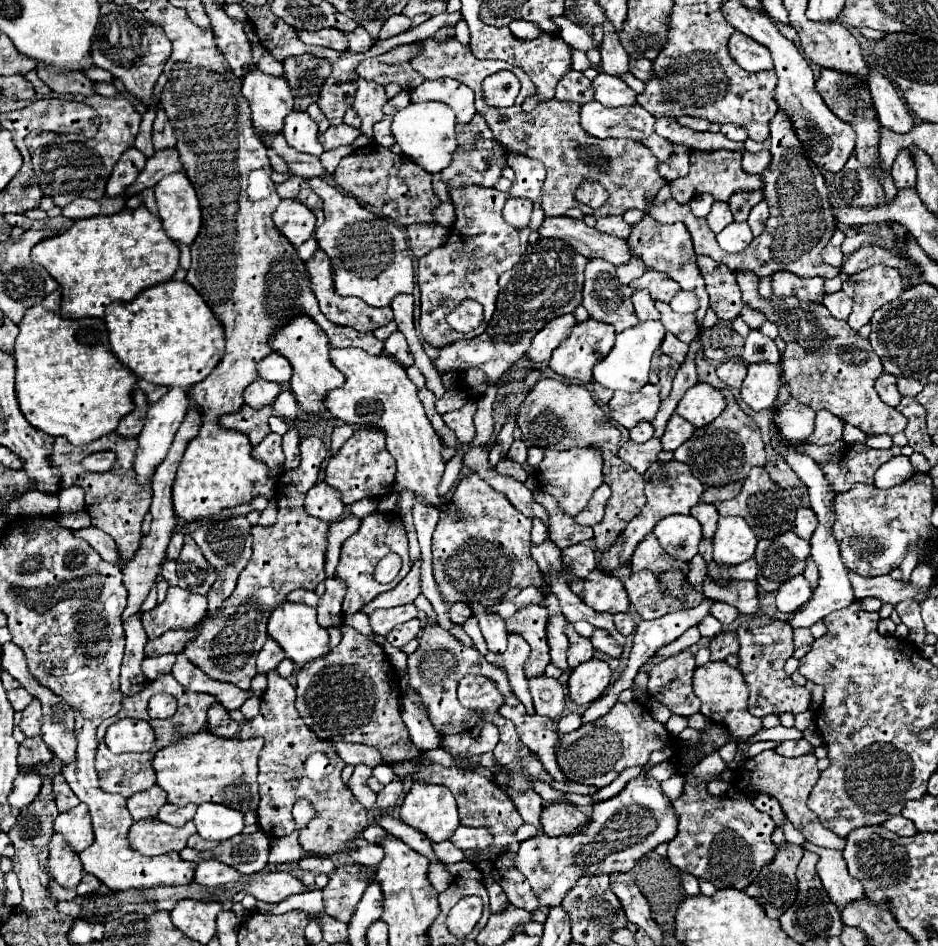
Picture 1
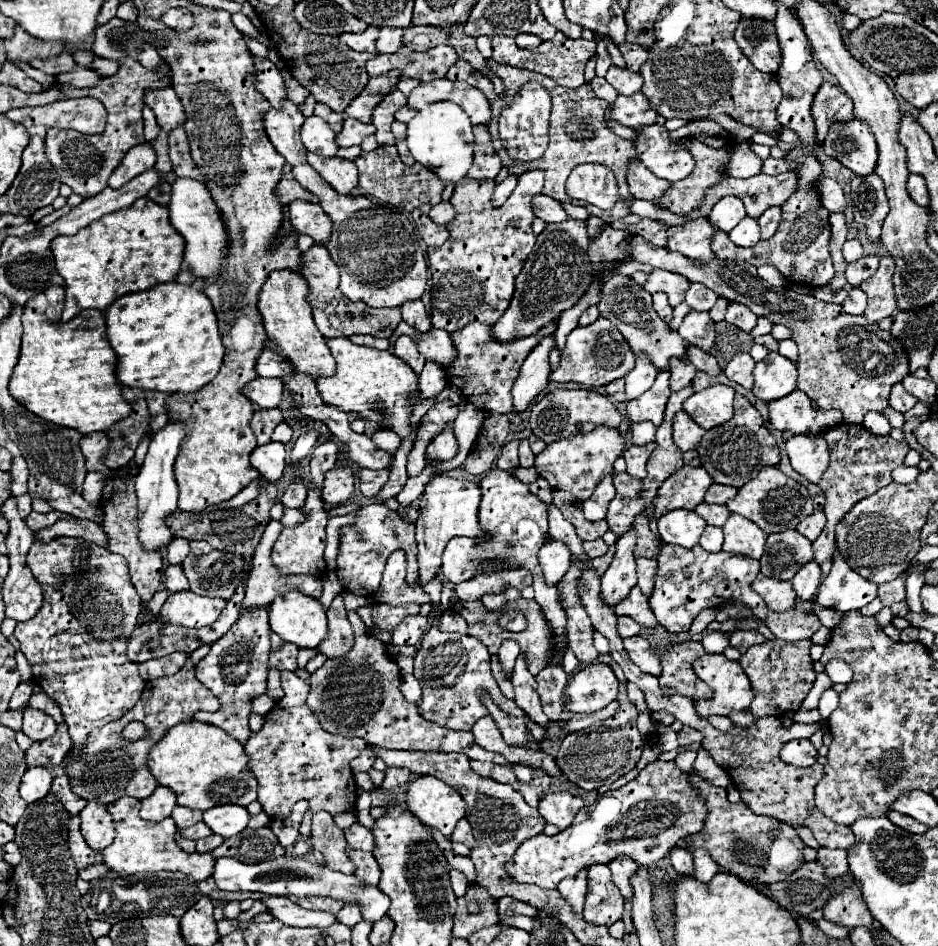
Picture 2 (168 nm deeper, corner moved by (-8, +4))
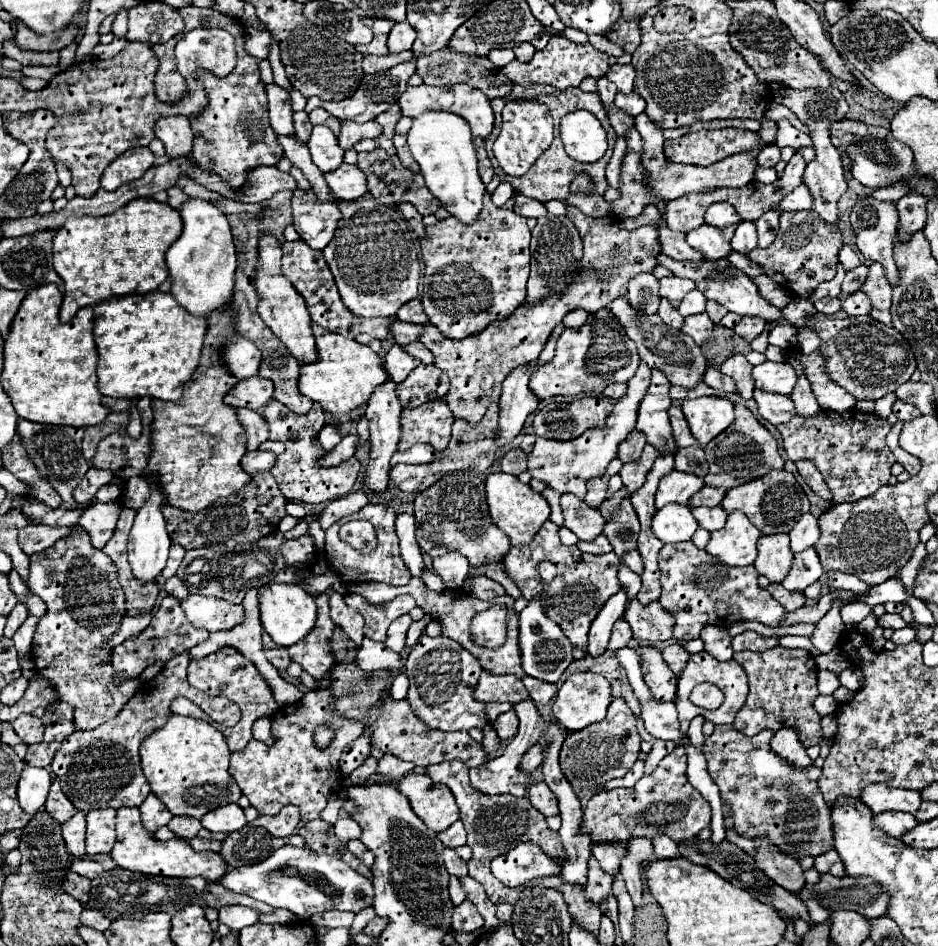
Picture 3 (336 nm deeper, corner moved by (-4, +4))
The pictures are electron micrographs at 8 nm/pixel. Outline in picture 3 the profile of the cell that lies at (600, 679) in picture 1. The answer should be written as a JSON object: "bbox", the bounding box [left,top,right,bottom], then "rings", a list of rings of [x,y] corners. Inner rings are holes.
{"bbox":[553,672,613,732],"rings":[[[575,672],[559,688],[555,702],[553,702],[553,714],[561,726],[565,726],[569,732],[575,732],[593,722],[601,722],[605,718],[605,712],[607,712],[611,700],[613,700],[611,684],[607,682],[607,678],[603,678],[601,674],[595,674],[595,672]]]}

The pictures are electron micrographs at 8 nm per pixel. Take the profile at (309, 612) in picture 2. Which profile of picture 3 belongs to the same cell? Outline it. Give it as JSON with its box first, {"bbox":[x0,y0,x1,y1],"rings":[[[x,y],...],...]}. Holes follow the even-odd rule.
{"bbox":[259,584,317,646],"rings":[[[269,584],[267,588],[261,590],[259,608],[261,608],[261,624],[263,624],[263,630],[279,646],[293,646],[295,642],[303,640],[313,630],[313,626],[317,622],[315,598],[307,596],[307,592],[301,586]]]}

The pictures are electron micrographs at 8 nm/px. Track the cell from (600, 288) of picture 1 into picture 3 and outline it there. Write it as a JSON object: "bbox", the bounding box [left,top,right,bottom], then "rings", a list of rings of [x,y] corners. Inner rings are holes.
{"bbox":[607,296,707,388],"rings":[[[625,296],[615,298],[607,308],[617,316],[619,324],[625,328],[625,334],[637,344],[641,362],[645,362],[653,370],[661,370],[669,378],[669,382],[677,386],[693,388],[701,380],[707,368],[707,360],[703,358],[699,346],[691,338],[687,338],[681,330],[663,324],[663,320],[657,314],[645,314],[643,310],[631,306]]]}

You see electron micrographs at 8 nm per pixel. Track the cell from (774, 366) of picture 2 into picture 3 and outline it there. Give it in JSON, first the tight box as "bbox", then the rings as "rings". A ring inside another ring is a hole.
{"bbox":[751,362,797,394],"rings":[[[763,362],[753,368],[751,372],[755,380],[755,388],[763,392],[777,392],[777,394],[791,394],[797,374],[787,362]]]}

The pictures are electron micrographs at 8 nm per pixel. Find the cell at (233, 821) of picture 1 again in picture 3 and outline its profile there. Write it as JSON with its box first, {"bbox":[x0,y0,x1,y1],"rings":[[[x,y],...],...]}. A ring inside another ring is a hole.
{"bbox":[201,804,247,834],"rings":[[[227,804],[227,806],[219,806],[219,808],[211,810],[211,812],[207,812],[201,818],[201,824],[209,832],[231,834],[231,832],[243,828],[247,822],[245,822],[243,808],[239,804]]]}

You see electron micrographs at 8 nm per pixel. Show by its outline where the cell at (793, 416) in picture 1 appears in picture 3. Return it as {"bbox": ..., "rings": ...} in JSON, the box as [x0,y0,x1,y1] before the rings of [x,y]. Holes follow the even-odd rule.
{"bbox":[753,390,797,426],"rings":[[[755,390],[753,398],[755,398],[757,406],[759,406],[759,414],[767,422],[771,422],[773,426],[787,424],[797,414],[791,396],[785,396],[785,394],[769,394],[769,392]]]}

